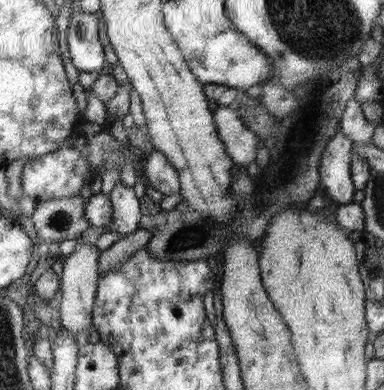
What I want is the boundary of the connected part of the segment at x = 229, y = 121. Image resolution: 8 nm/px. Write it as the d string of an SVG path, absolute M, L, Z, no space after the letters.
M219 105L214 112L214 118L219 136L235 164L246 166L256 160L260 140L244 124L239 112L235 108Z

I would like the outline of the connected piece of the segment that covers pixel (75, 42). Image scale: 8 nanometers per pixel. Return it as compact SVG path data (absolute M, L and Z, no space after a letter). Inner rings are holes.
M76 12L70 17L68 28L68 52L79 71L98 72L104 68L104 46L100 40L103 31L95 14Z

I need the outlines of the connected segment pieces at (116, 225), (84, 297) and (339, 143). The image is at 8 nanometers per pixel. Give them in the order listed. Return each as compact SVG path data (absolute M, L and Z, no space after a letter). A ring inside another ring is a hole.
M119 180L112 188L109 199L112 203L112 220L106 230L116 233L118 240L139 230L143 215L134 189Z
M77 240L76 249L62 260L62 296L59 300L59 315L61 328L74 335L76 340L85 342L90 335L92 326L92 310L97 292L97 279L99 278L99 259L101 251L97 246L90 246Z
M341 128L328 140L320 158L320 182L324 192L340 204L353 202L354 185L352 184L351 162L353 142L342 134Z

